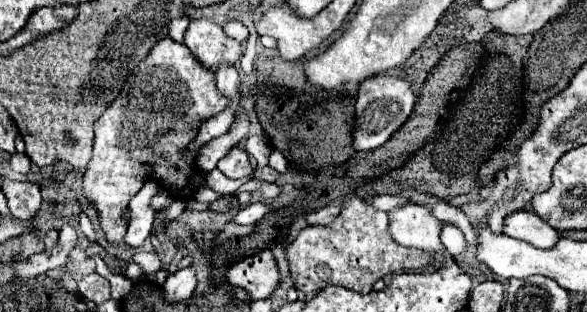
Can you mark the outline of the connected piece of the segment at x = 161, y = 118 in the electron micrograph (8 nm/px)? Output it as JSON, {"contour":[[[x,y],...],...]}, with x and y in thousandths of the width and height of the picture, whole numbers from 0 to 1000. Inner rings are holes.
{"contour":[[[283,119],[262,144],[259,176],[252,176],[235,208],[232,240],[218,247],[211,298],[204,298],[204,311],[174,362],[174,375],[160,401],[160,484],[157,516],[150,522],[150,542],[143,554],[140,612],[153,663],[164,670],[170,734],[177,740],[177,760],[187,785],[201,792],[211,772],[211,747],[218,728],[211,676],[218,670],[218,644],[245,599],[249,580],[262,574],[296,638],[320,638],[330,625],[337,599],[337,542],[330,516],[313,510],[310,490],[320,471],[320,458],[327,458],[337,433],[330,394],[378,362],[382,349],[388,349],[388,337],[392,317],[378,304],[368,279],[368,234],[351,221],[313,138],[300,138],[290,119]],[[249,529],[259,535],[256,561],[242,554],[242,535]]]}

